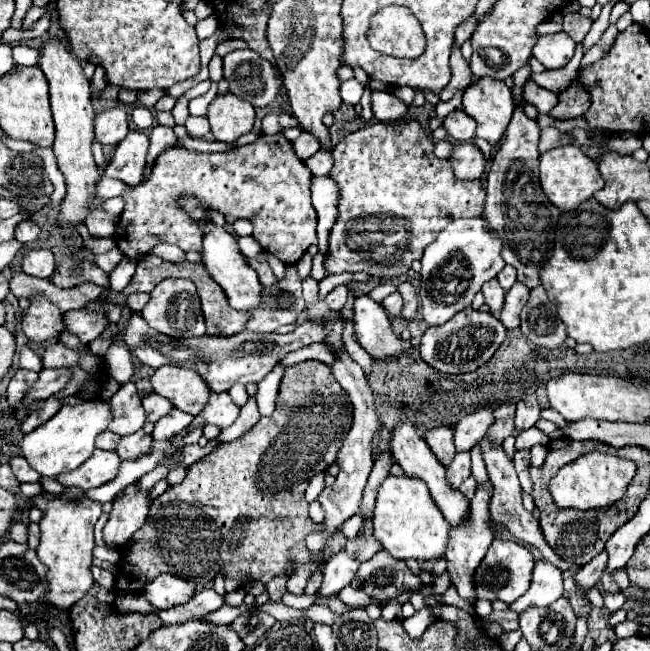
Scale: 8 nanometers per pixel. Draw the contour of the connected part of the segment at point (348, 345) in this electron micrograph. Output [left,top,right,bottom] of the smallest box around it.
[342,296,373,378]

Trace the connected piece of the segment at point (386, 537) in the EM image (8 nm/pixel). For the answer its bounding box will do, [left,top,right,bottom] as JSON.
[373,474,451,560]

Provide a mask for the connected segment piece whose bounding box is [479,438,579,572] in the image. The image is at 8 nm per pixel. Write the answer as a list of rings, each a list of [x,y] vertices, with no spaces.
[[[485,438],[479,442],[479,446],[481,446],[481,454],[483,454],[483,458],[485,458],[485,464],[487,464],[489,478],[493,480],[493,486],[495,486],[493,500],[491,500],[491,518],[493,518],[497,524],[505,526],[507,532],[511,532],[521,544],[531,546],[531,548],[535,548],[537,552],[541,552],[543,560],[551,562],[551,564],[557,566],[562,571],[571,570],[578,572],[578,567],[569,562],[565,562],[565,560],[559,558],[559,556],[549,548],[549,544],[545,542],[545,538],[543,538],[543,534],[541,534],[541,530],[539,530],[537,518],[533,516],[533,512],[529,512],[529,510],[523,508],[523,504],[521,504],[521,486],[519,486],[519,478],[517,478],[517,474],[515,474],[513,462],[505,456],[503,448],[501,448],[501,446],[491,446]]]

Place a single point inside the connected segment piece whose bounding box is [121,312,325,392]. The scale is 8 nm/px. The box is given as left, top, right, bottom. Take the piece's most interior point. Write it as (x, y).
(221, 361)

